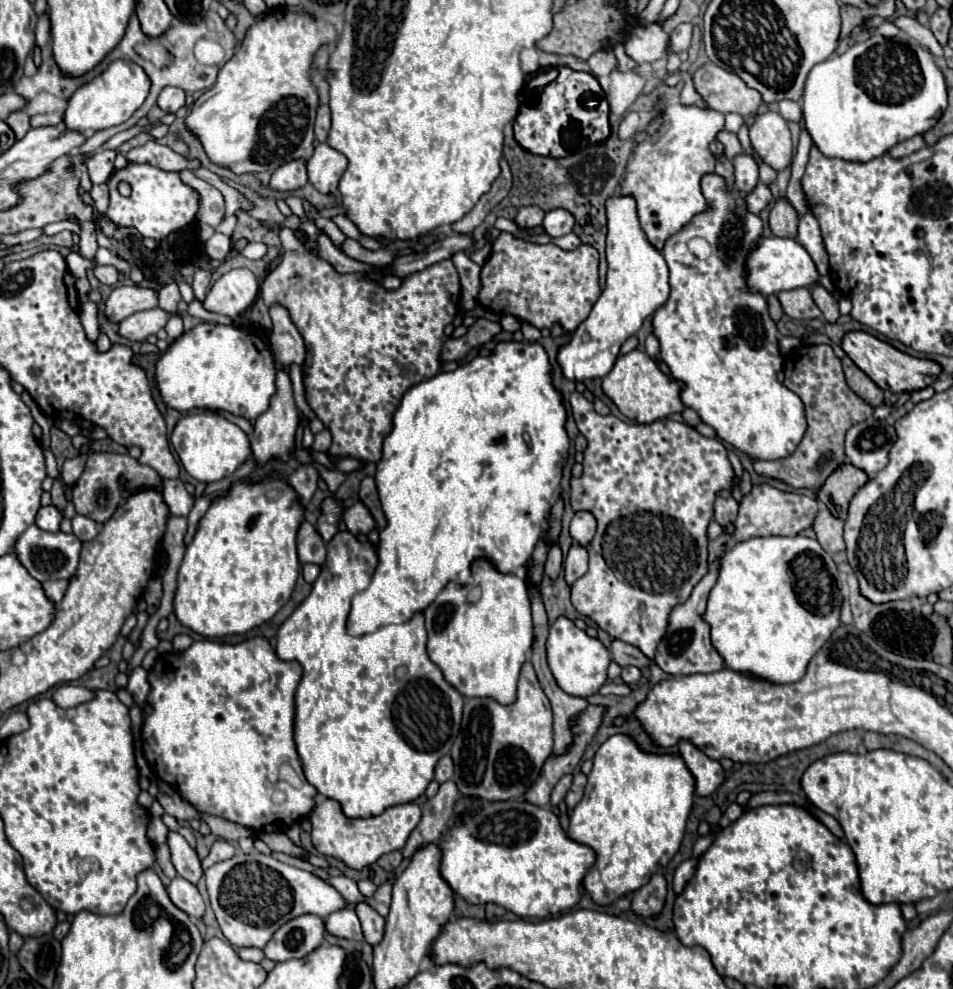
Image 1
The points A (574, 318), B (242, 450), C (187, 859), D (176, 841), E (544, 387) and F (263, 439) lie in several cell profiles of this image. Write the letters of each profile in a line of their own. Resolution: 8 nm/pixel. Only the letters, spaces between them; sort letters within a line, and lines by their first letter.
A
B
C D
E
F

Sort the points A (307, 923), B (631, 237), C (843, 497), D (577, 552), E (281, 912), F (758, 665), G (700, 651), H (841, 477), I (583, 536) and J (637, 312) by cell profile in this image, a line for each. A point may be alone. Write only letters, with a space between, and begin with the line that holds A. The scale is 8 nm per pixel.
A
B J
C H
D
E
F
G
I

